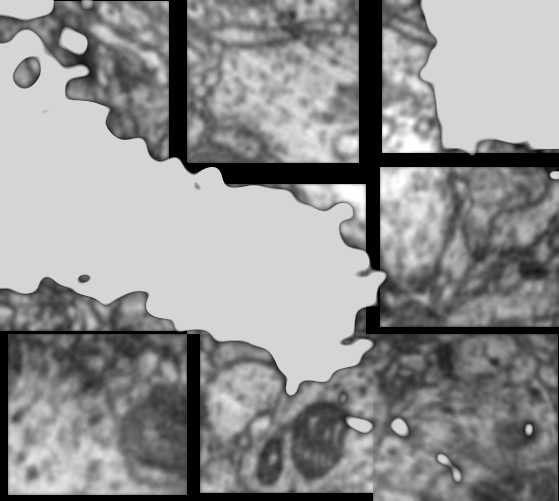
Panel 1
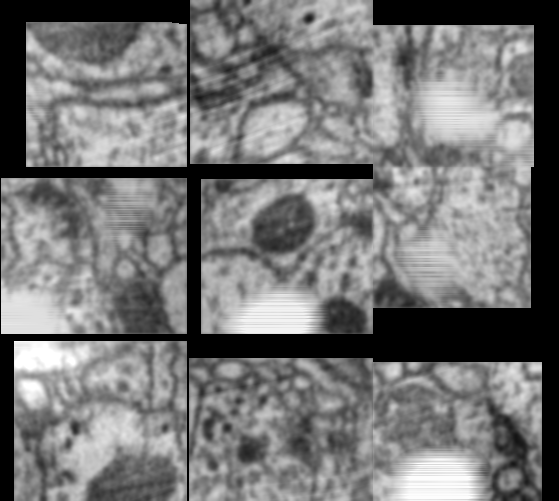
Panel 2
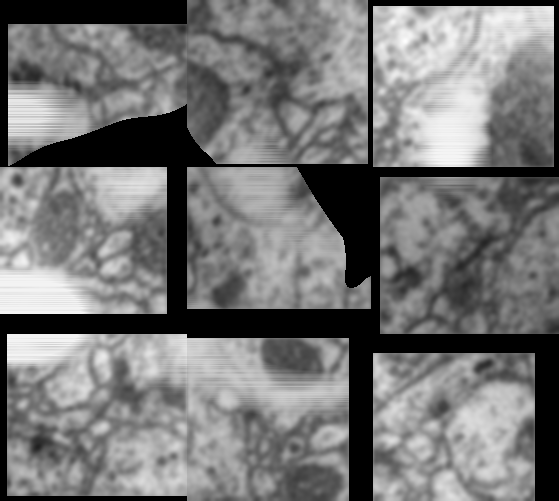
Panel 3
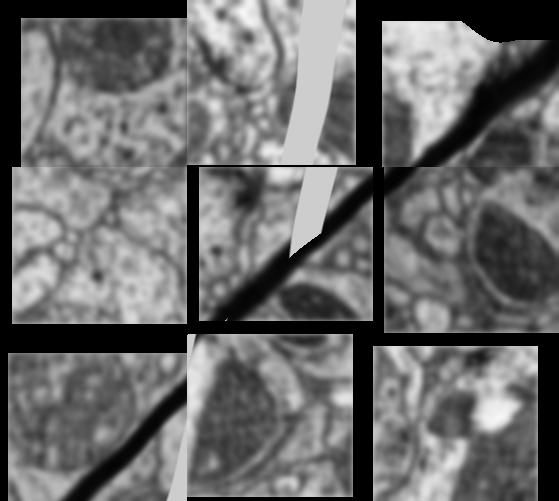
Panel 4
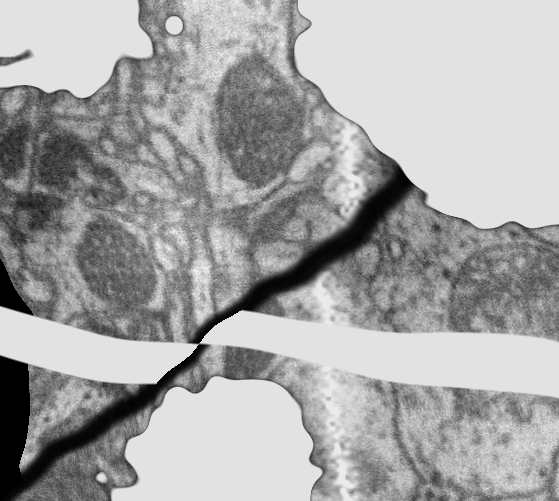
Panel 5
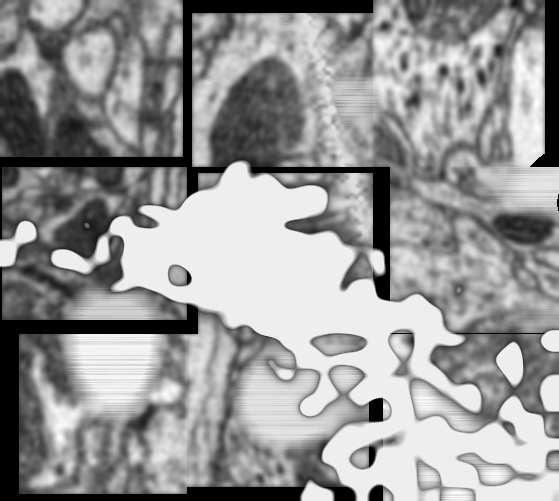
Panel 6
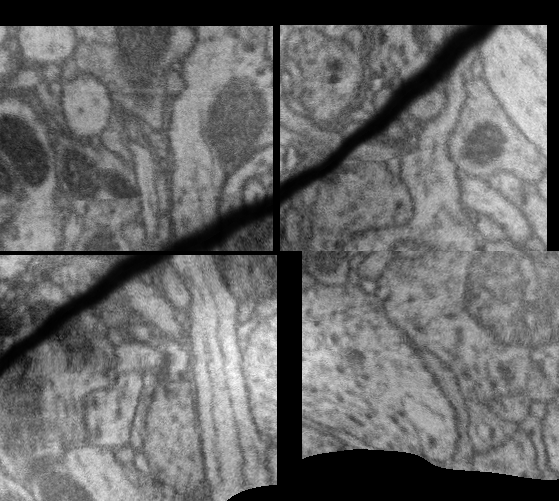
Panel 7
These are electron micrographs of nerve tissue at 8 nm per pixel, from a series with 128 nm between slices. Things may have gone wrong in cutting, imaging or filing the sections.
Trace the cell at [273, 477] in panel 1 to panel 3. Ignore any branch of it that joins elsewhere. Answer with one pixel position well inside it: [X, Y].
[242, 271]

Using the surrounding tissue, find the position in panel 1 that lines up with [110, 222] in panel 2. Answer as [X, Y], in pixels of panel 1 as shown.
[116, 322]

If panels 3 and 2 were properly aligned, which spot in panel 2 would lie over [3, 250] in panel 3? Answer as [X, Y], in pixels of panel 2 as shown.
[314, 464]

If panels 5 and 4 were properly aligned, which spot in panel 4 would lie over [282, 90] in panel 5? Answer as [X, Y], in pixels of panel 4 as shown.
[289, 87]

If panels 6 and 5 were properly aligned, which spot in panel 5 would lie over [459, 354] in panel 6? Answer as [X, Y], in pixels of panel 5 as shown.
[470, 300]

